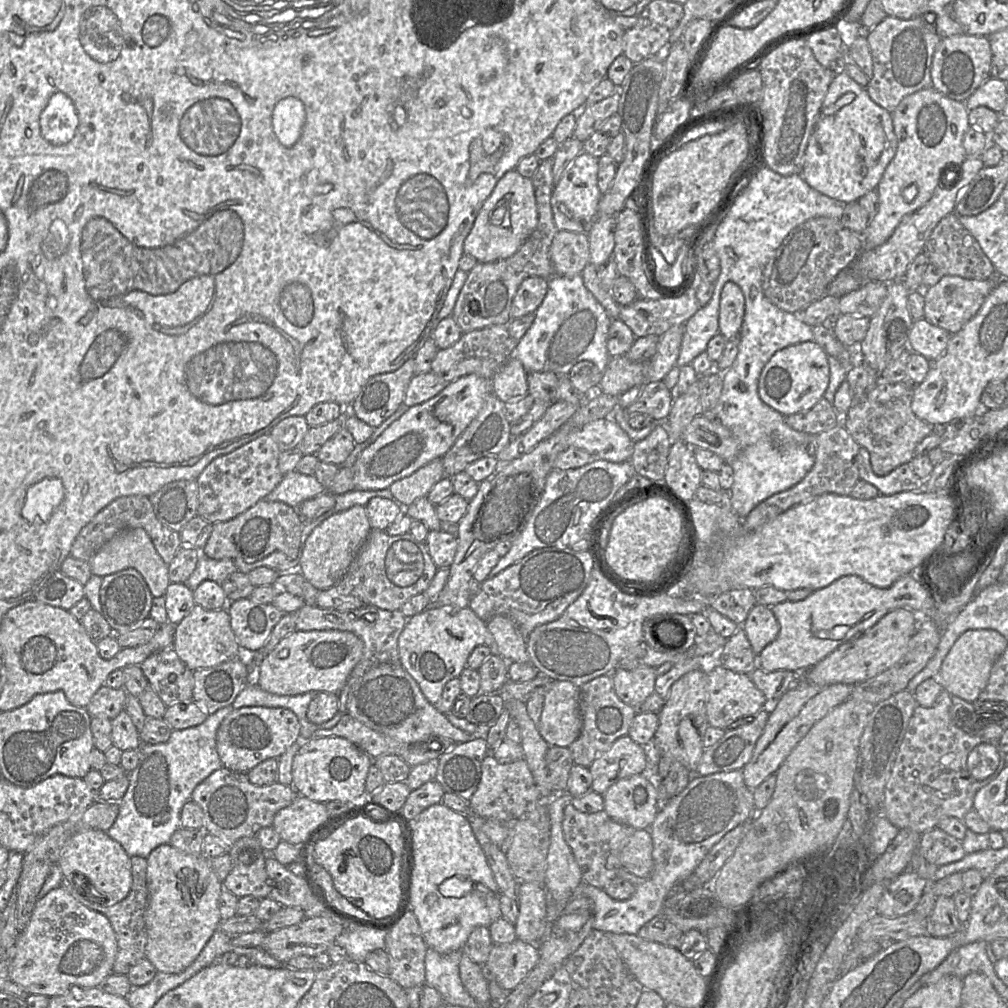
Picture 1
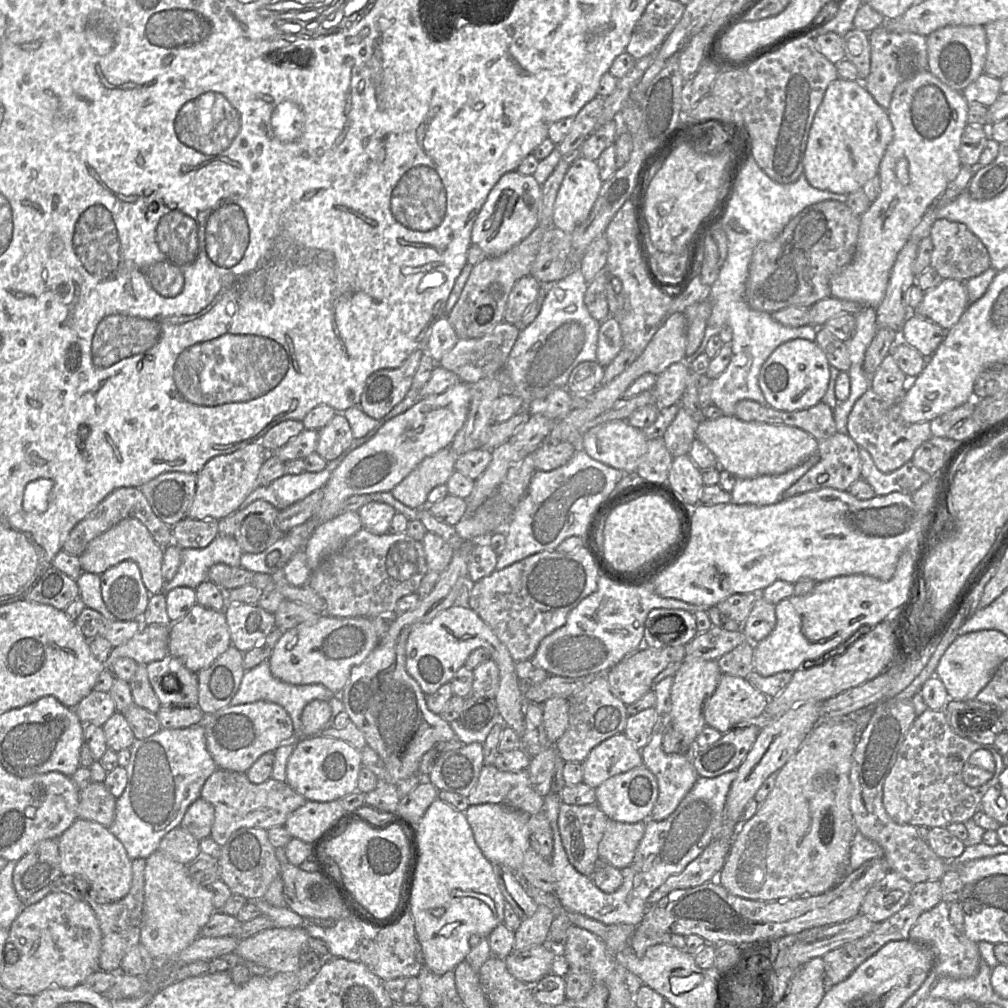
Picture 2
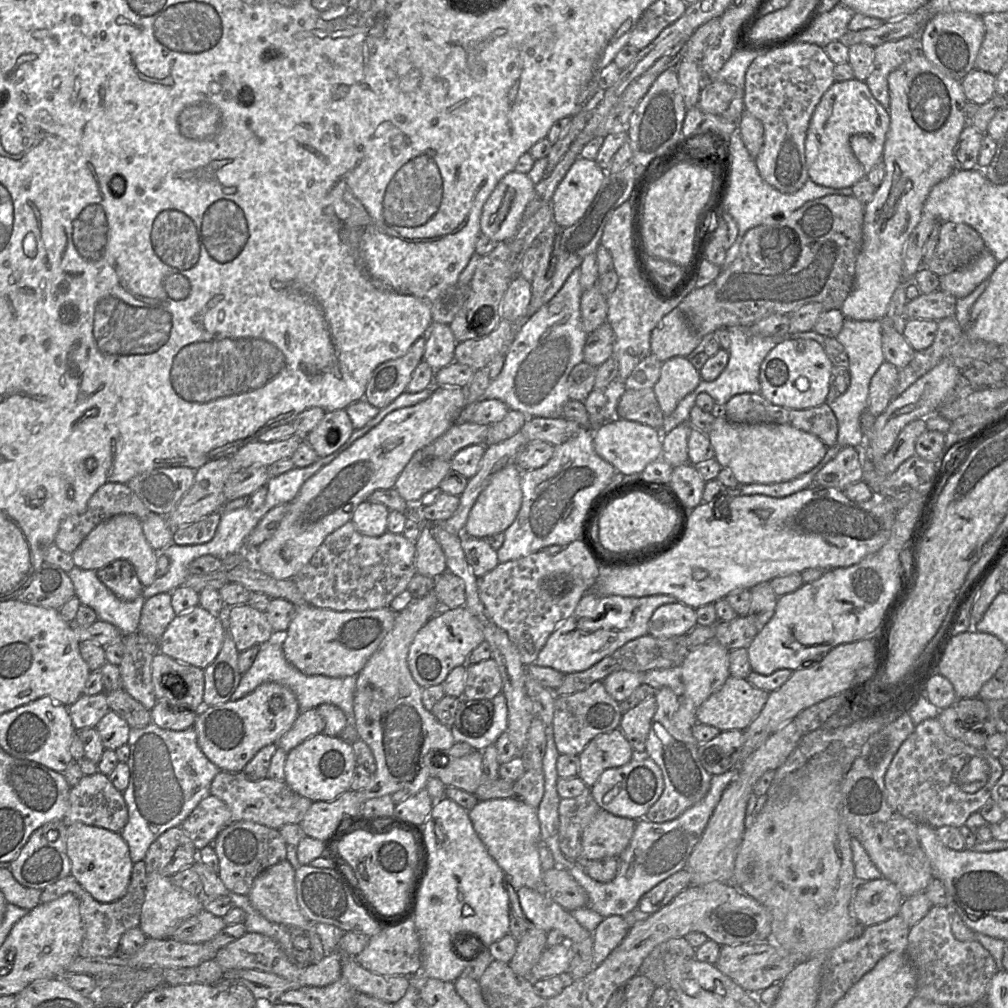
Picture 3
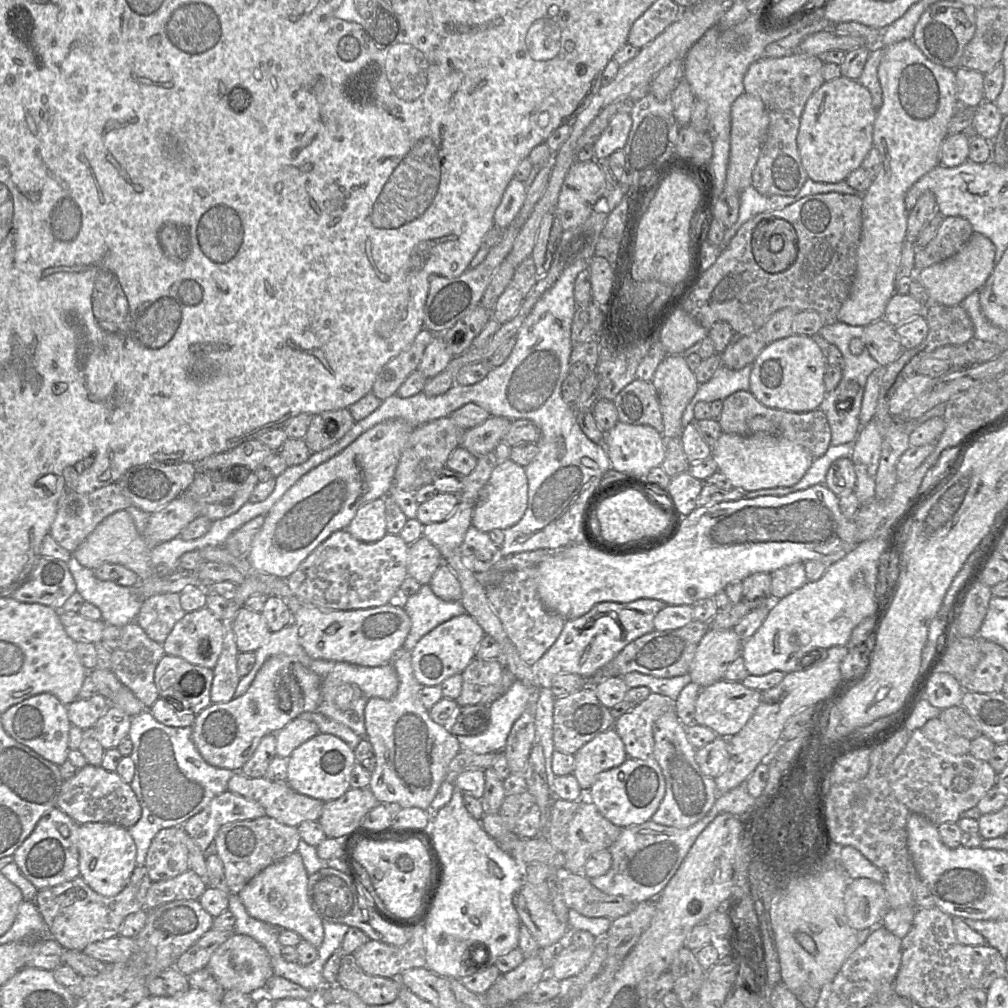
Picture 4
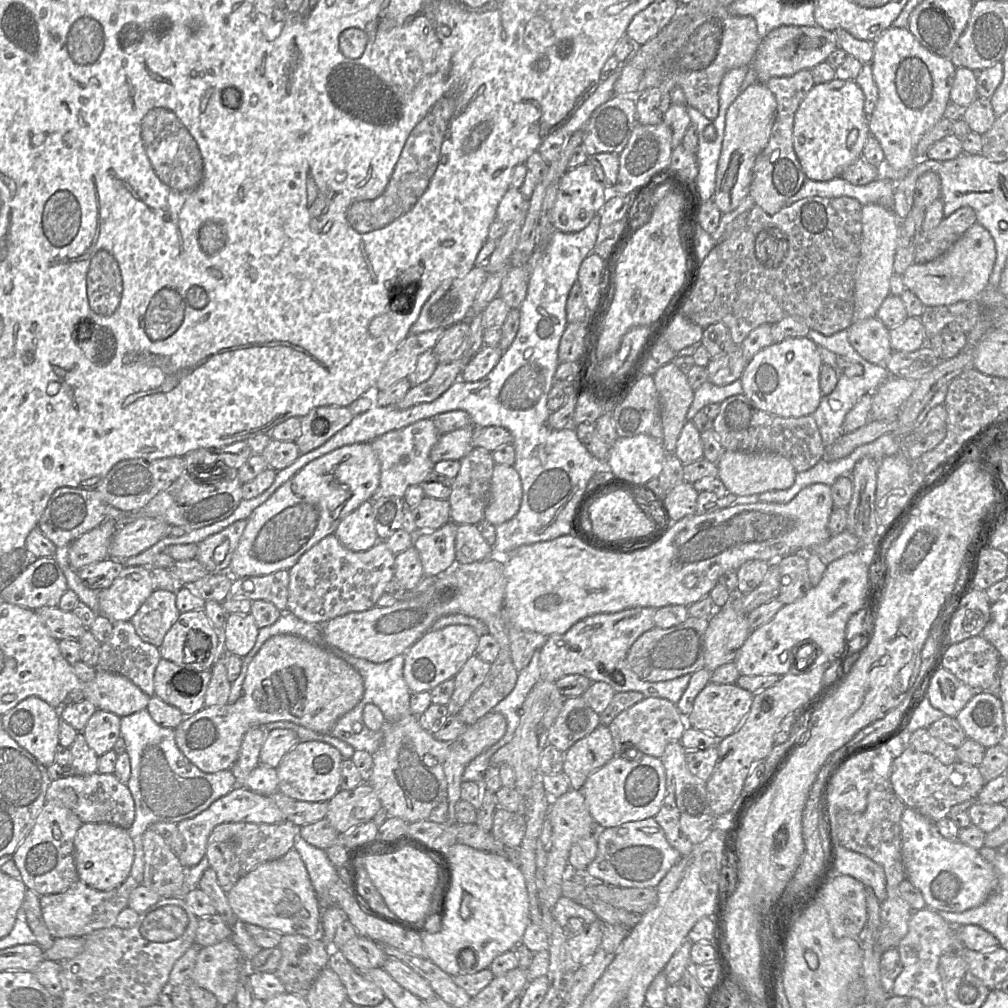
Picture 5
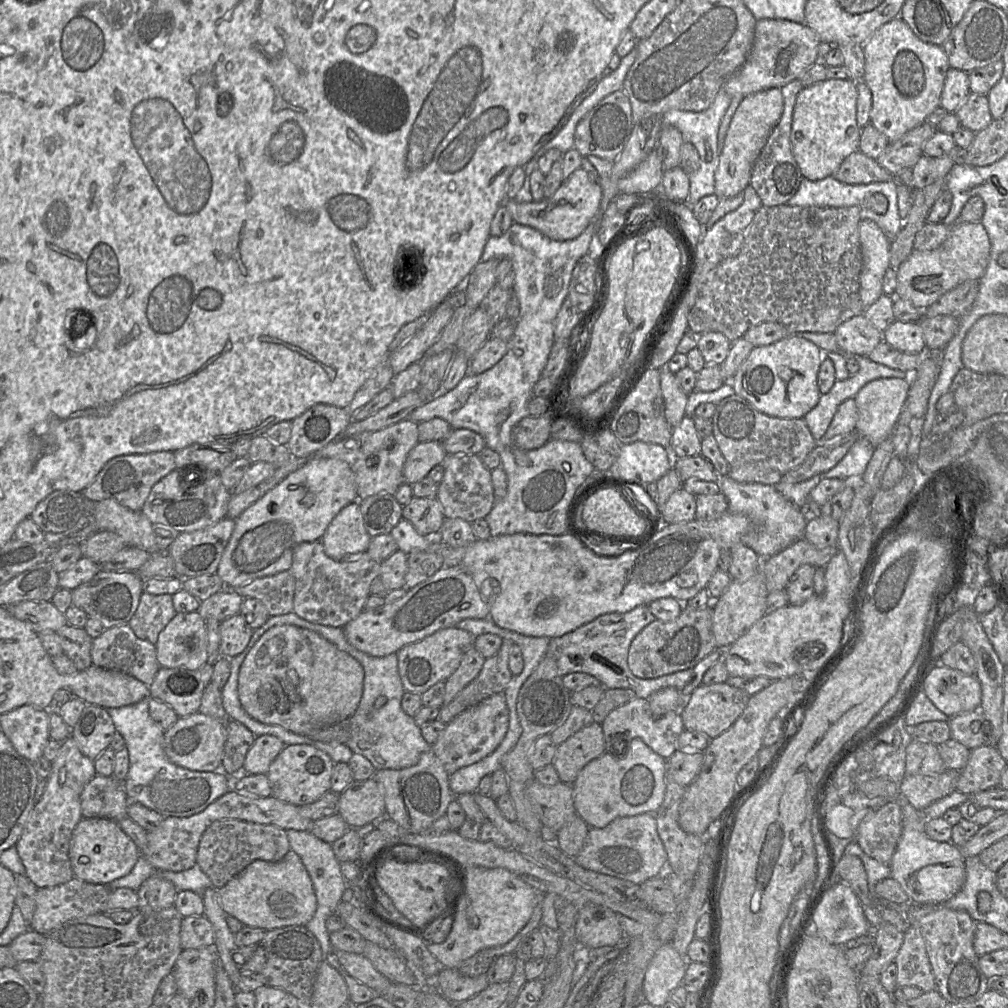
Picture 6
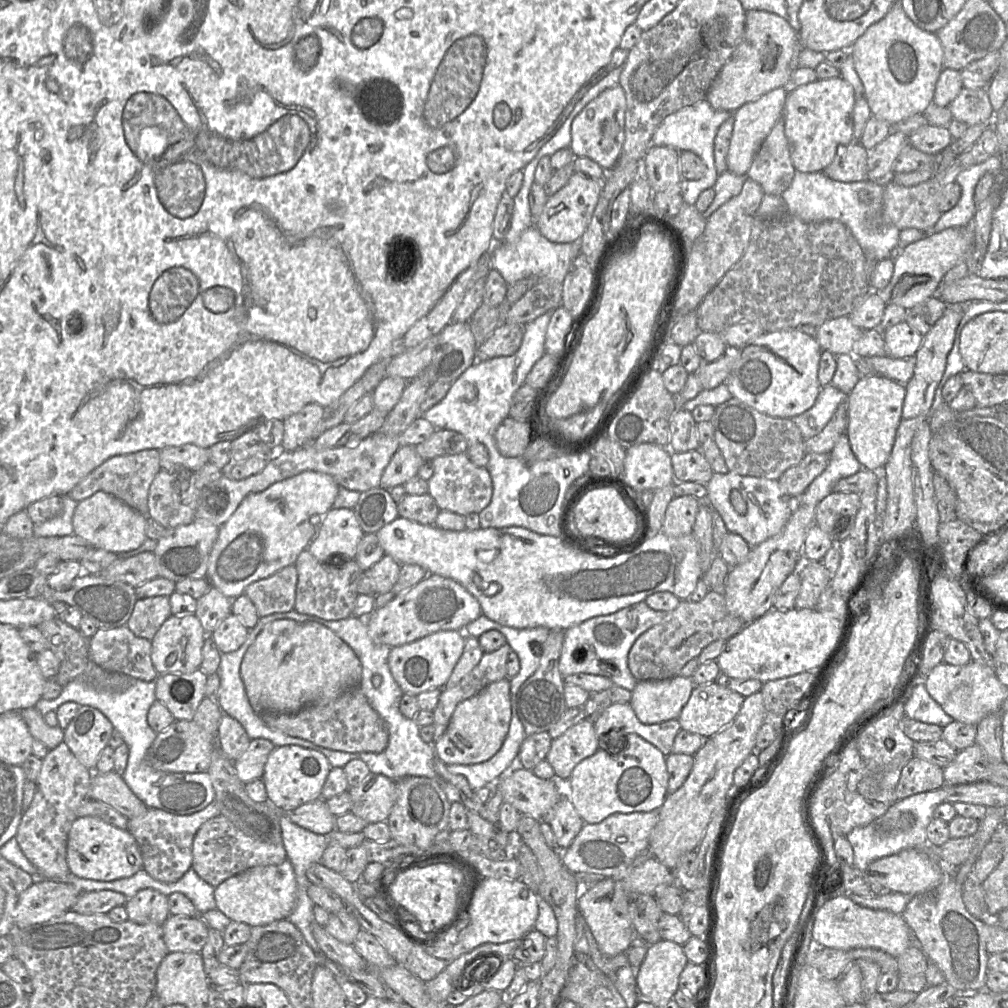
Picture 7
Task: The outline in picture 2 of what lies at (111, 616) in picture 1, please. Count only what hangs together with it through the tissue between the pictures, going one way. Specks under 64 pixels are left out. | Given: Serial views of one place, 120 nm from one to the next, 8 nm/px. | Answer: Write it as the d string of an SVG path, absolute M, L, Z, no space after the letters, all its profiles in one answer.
M124 560L100 575L103 601L116 620L141 620L150 593L145 587L139 566Z

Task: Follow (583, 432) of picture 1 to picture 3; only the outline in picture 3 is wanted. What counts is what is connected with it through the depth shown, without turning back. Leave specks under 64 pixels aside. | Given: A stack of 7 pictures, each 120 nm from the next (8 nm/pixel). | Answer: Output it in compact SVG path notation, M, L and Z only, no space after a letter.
M614 417L591 431L596 453L625 475L641 474L649 463L662 456L662 434L646 424Z

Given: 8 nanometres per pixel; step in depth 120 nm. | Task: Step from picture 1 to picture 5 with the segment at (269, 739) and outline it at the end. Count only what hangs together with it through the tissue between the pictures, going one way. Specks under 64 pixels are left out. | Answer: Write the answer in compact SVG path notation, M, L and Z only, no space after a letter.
M275 635L263 643L257 654L249 663L247 674L243 682L242 693L239 699L235 703L227 703L223 706L204 707L194 715L185 717L184 720L174 729L176 744L180 751L185 755L185 757L203 772L215 773L221 770L228 770L237 760L243 737L249 729L256 726L263 726L272 722L288 721L306 727L317 733L330 734L337 720L349 712L351 709L353 709L361 701L363 694L364 684L362 676L349 663L331 652L328 646L319 646L296 635Z

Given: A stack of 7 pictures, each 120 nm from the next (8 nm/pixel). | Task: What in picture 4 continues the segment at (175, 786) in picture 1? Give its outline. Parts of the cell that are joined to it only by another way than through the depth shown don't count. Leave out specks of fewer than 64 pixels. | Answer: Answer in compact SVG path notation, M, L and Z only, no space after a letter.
M150 710L132 717L128 738L133 743L130 755L135 772L131 789L142 809L136 824L128 828L136 844L136 865L146 862L148 849L162 829L183 825L202 811L213 798L225 792L235 771L207 763L192 740L192 727L170 727L158 722Z

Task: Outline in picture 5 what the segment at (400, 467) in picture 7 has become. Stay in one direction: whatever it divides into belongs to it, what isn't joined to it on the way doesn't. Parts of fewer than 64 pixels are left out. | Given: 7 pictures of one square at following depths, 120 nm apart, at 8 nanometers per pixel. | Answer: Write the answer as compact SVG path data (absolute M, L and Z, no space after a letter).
M471 424L464 428L457 429L441 435L438 442L433 446L430 452L430 458L432 462L436 464L441 460L460 461L460 459L462 459L464 456L469 454L474 449L473 442L472 442L474 427L479 427L479 426L474 426L474 424Z

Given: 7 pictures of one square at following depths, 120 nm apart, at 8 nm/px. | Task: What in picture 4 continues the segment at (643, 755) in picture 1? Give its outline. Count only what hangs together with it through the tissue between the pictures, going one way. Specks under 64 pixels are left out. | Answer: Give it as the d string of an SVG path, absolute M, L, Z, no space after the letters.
M610 728L596 735L574 754L573 775L577 779L582 791L587 792L599 773L621 765L627 758L628 755L623 741L616 730Z

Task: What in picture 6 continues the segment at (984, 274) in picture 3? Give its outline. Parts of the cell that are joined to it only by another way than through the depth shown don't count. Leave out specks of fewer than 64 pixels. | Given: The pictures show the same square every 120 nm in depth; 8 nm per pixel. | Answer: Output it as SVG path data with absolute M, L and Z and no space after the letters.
M957 222L944 243L932 251L914 251L897 269L895 298L910 301L919 309L926 309L946 292L969 281L979 281L990 260L991 244L980 222Z

